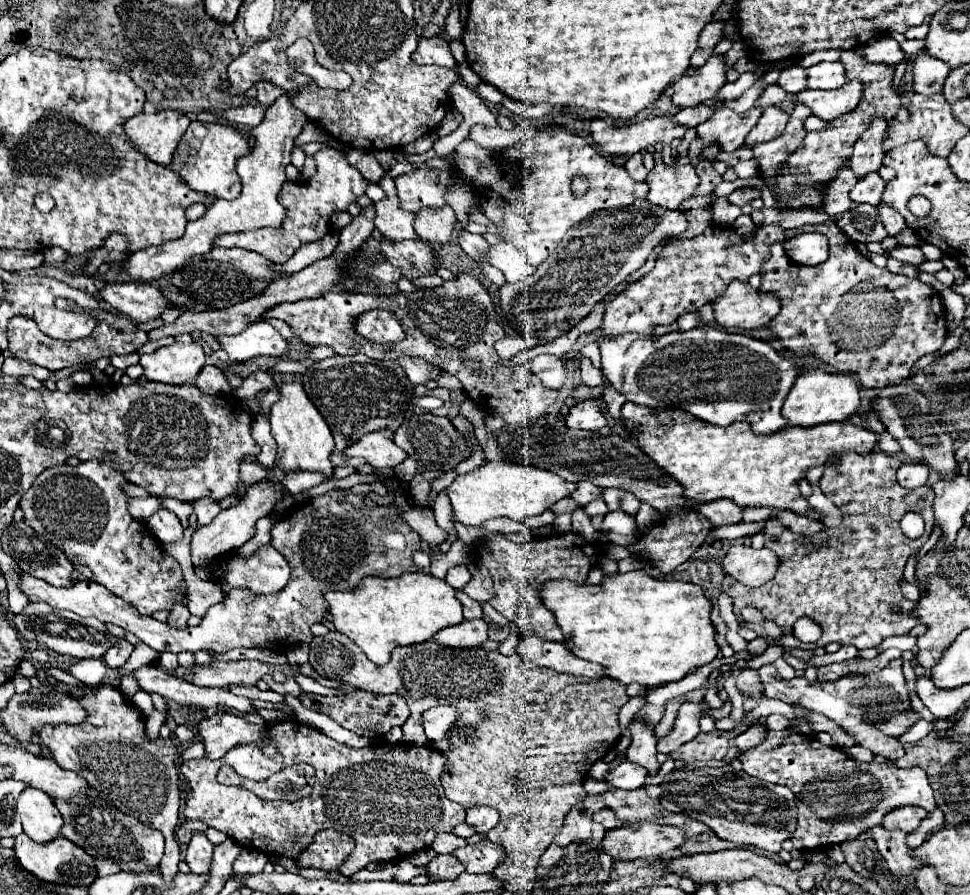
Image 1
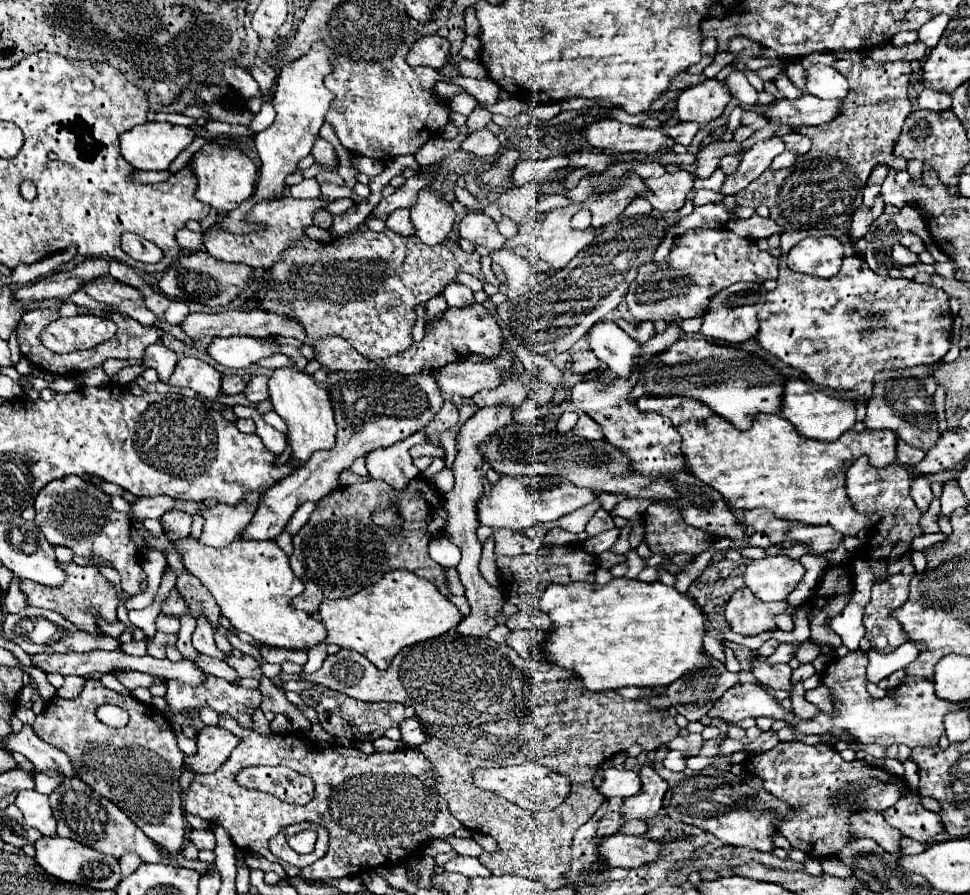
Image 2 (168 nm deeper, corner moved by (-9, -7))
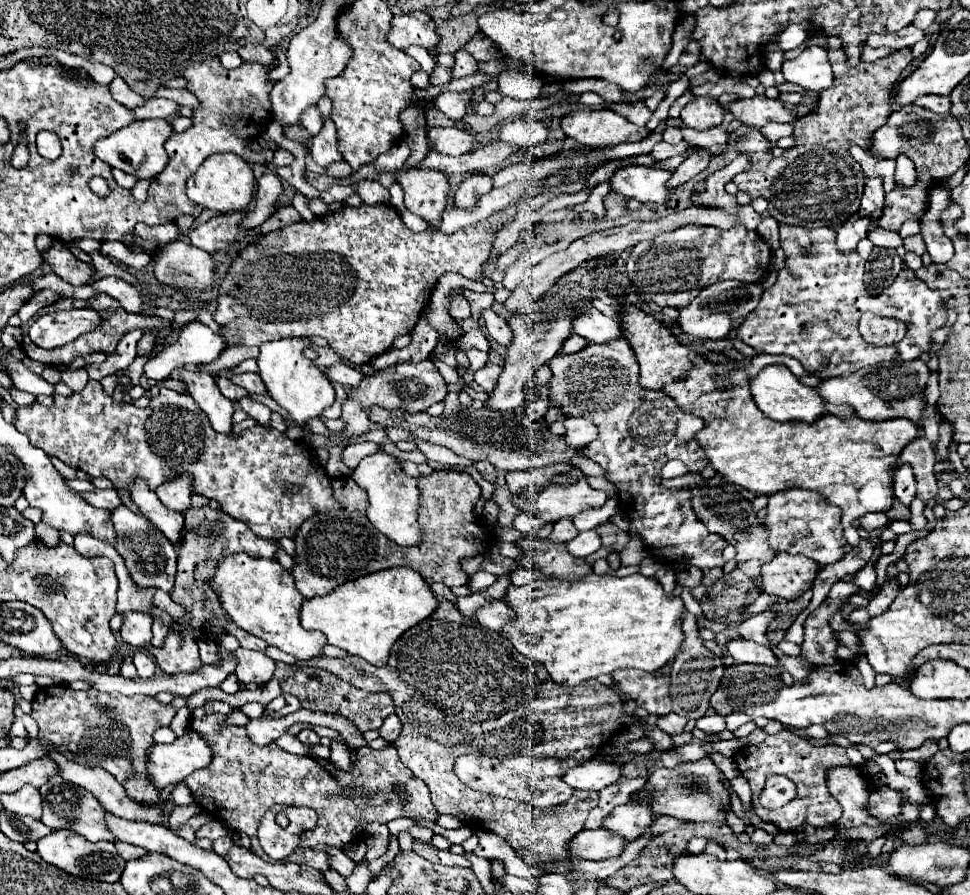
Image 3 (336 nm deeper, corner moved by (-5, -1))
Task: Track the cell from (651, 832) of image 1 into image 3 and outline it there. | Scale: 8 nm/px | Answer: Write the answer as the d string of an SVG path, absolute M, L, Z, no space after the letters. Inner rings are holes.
M582 830L570 840L568 856L584 860L606 860L618 856L624 846L626 842L612 830Z

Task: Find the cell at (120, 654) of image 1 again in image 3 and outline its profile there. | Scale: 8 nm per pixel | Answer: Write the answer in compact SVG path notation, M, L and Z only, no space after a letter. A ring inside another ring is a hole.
M126 612L122 614L122 628L120 628L120 636L136 648L144 648L150 638L152 638L152 620L154 616L150 612Z

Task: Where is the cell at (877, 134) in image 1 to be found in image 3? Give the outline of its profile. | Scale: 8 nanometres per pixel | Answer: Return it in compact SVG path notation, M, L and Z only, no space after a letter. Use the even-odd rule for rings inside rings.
M870 178L866 180L864 186L864 194L862 194L862 206L860 206L860 216L862 218L870 218L870 220L878 220L882 216L884 210L884 188L882 188L882 180L880 178Z

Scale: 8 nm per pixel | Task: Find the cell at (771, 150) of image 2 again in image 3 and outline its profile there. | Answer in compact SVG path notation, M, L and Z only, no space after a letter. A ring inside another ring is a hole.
M746 154L736 156L726 168L710 174L704 182L706 182L706 190L704 192L694 192L692 194L692 202L696 206L708 206L708 208L724 208L730 214L736 214L740 204L736 202L734 196L726 196L724 192L724 184L730 182L738 172L744 172L750 168L750 158Z

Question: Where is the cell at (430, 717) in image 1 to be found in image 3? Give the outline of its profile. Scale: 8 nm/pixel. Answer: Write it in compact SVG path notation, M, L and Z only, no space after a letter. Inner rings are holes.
M390 714L390 716L386 718L386 722L378 728L378 732L380 732L380 736L382 736L384 740L394 742L394 740L400 736L400 732L402 732L402 724L400 724L398 716L396 716L396 714Z

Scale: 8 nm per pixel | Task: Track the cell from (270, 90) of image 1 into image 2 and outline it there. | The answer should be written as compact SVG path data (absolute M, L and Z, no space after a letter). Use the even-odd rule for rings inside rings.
M262 64L262 66L252 66L250 68L250 74L254 76L254 80L258 82L260 86L260 92L264 98L270 98L272 96L272 88L276 84L276 72L270 64Z

